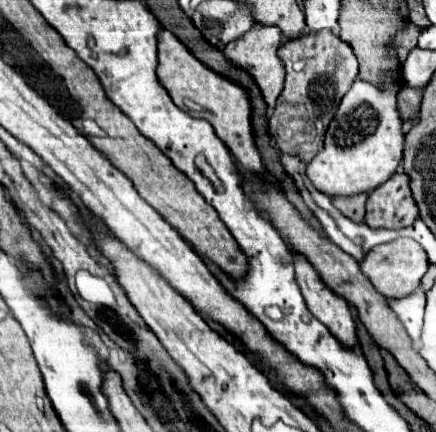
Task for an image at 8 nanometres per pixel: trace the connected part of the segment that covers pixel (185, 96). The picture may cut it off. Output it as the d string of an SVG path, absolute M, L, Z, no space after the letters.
M161 28L159 36L157 36L157 58L159 58L157 78L169 92L171 100L181 110L191 114L193 118L203 118L203 120L211 122L215 134L223 140L223 144L229 148L231 156L237 160L237 164L241 168L249 170L253 176L261 176L261 178L267 176L267 170L261 162L261 156L257 152L255 138L253 138L251 104L249 104L247 92L239 84L235 84L223 76L217 76L213 70L203 66L185 48L185 44L165 28Z

